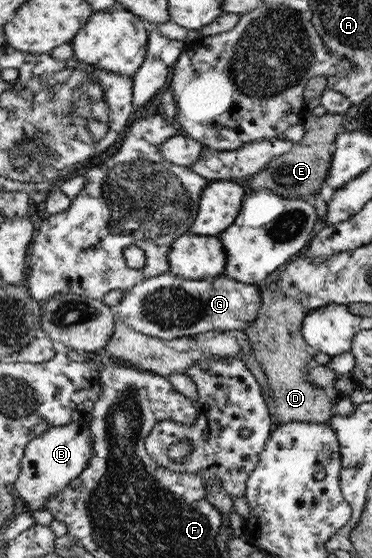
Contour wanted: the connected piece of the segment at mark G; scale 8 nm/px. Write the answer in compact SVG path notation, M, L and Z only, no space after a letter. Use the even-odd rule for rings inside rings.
M171 272L157 277L147 277L135 288L125 292L120 304L115 308L116 319L135 328L140 333L159 337L163 340L190 338L198 334L229 332L231 330L246 331L256 321L260 307L263 305L261 285L249 285L227 276L207 280L187 280Z

